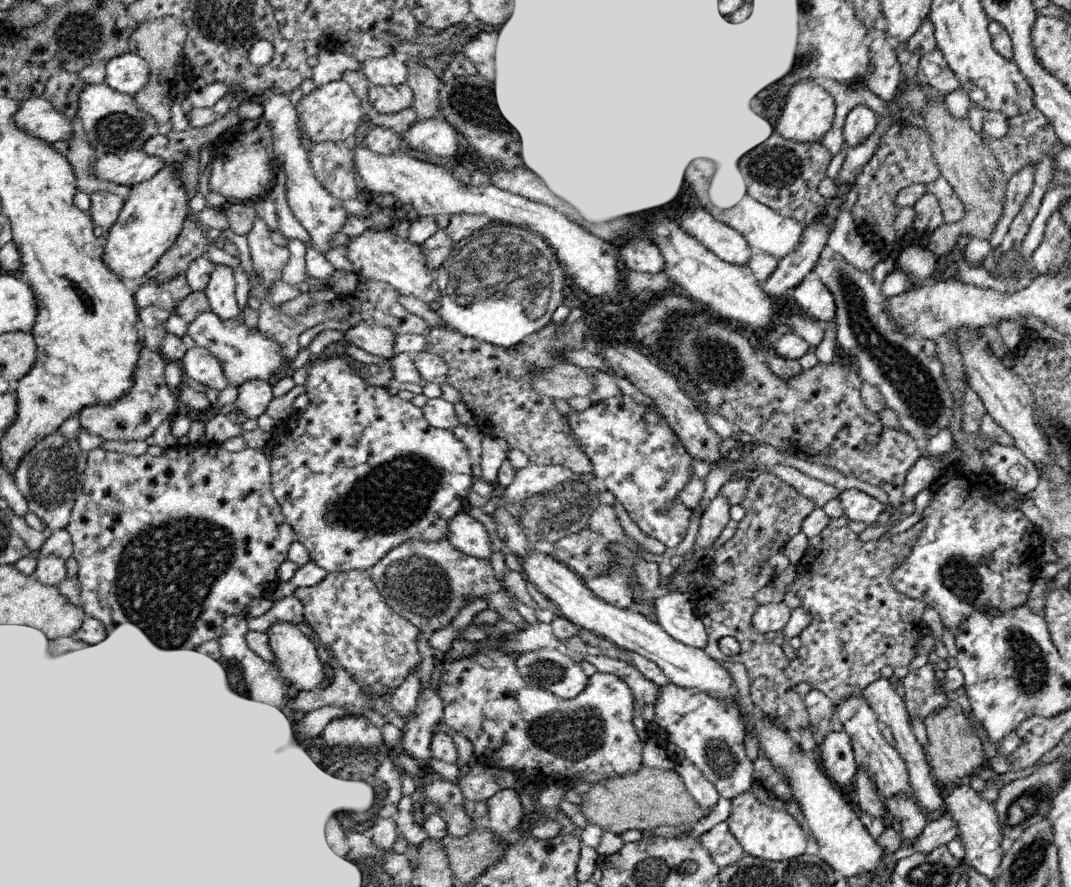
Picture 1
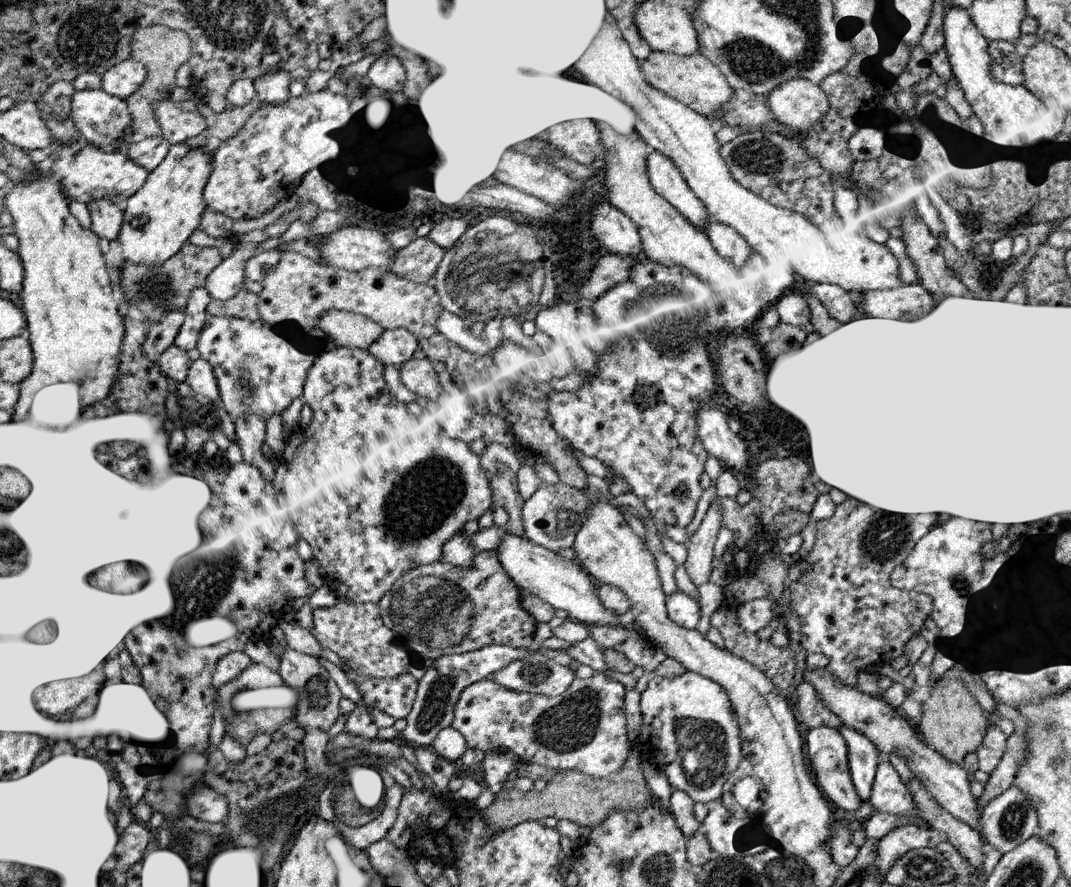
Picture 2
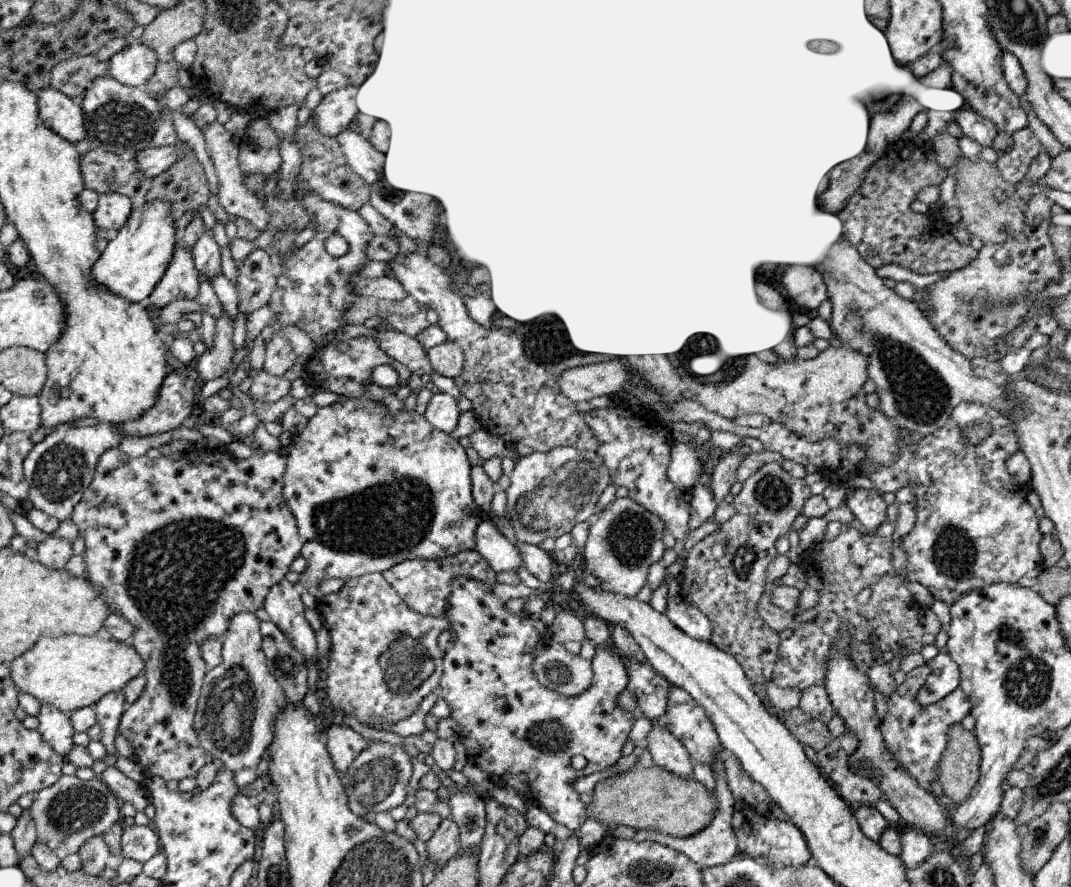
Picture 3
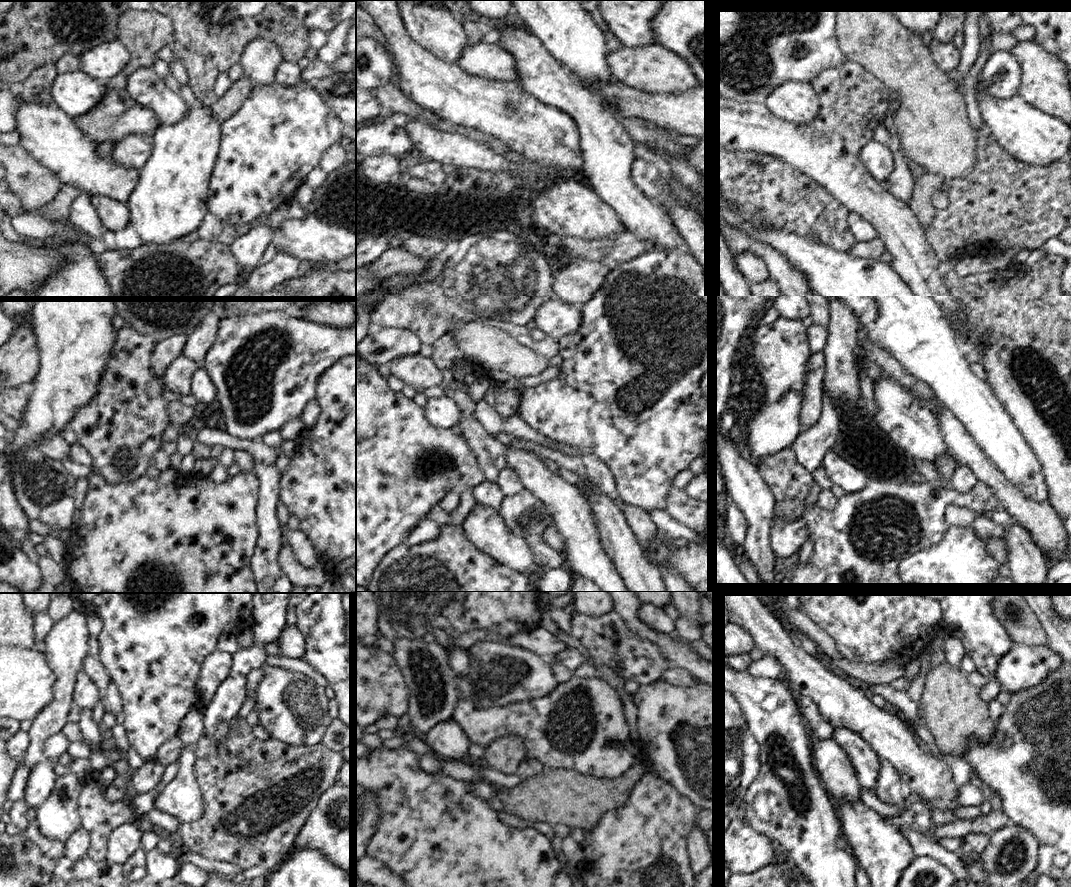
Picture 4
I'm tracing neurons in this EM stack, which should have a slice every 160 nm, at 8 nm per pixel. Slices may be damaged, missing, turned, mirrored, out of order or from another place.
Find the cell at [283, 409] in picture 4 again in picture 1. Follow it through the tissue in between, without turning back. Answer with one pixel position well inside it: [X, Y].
[246, 354]

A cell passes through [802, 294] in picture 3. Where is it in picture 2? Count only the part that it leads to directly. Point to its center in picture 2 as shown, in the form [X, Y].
[841, 303]

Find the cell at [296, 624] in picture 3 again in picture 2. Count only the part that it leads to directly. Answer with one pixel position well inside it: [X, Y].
[317, 696]

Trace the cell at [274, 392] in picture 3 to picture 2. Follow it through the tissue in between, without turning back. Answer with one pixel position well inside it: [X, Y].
[250, 436]

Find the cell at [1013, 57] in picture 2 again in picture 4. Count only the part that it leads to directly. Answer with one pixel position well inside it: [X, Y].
[1001, 78]

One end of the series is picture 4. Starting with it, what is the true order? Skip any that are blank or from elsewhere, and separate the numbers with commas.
4, 2, 1, 3

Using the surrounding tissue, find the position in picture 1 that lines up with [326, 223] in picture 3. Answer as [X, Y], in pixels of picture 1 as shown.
[320, 220]

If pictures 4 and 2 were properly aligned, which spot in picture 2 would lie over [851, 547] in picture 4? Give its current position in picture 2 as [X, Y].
[855, 552]

